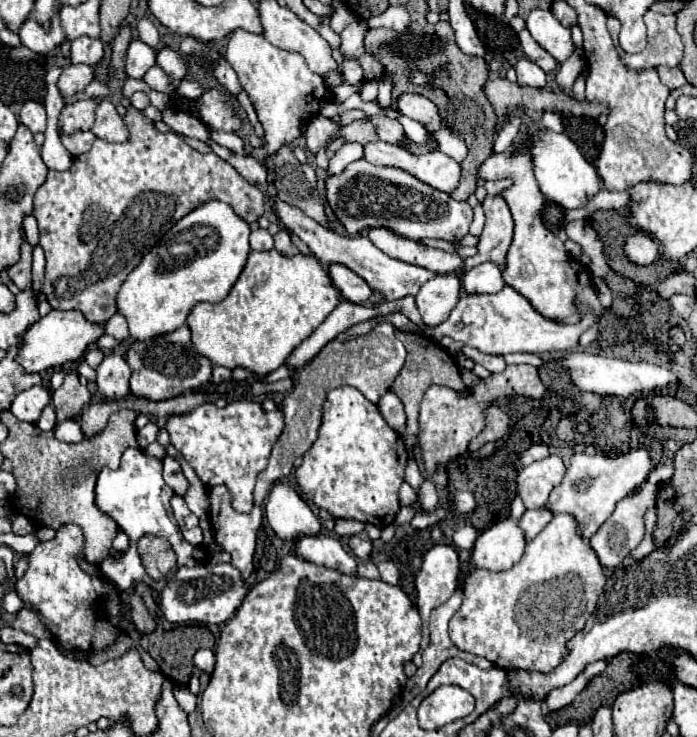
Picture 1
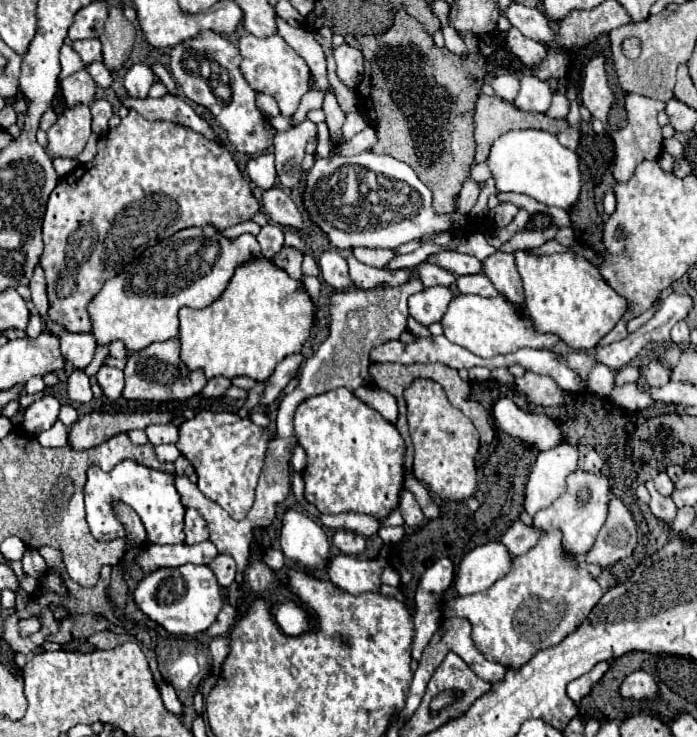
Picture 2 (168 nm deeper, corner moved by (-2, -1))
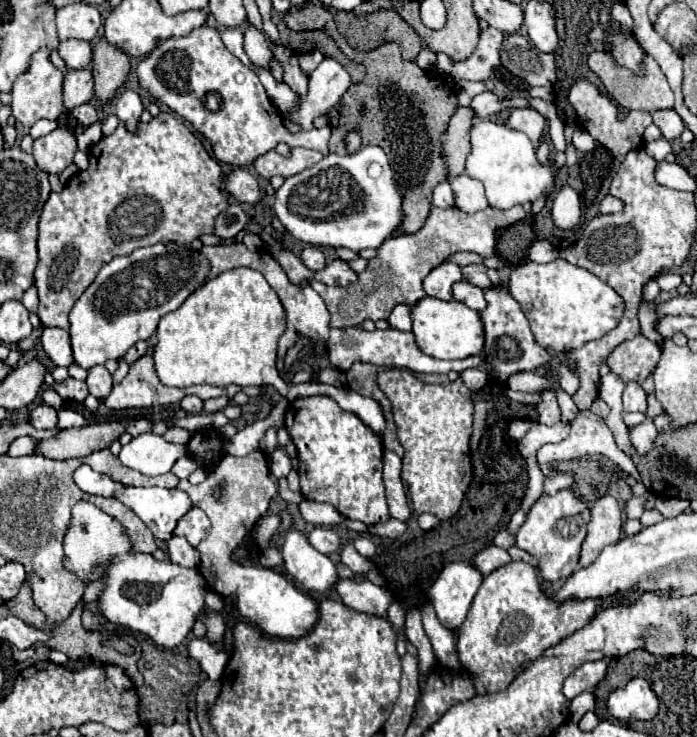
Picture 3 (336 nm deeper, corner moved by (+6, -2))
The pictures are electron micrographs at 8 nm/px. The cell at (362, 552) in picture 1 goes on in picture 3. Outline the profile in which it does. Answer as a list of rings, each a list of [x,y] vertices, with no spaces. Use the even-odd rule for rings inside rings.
[[[314,528],[308,534],[308,540],[318,552],[322,552],[326,556],[330,556],[334,552],[340,552],[340,548],[342,548],[342,542],[340,542],[338,534],[330,528]]]

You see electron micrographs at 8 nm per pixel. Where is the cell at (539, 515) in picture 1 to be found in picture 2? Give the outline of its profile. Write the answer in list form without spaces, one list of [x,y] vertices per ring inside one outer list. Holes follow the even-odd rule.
[[[516,521],[500,537],[500,541],[502,541],[502,545],[506,545],[506,549],[512,557],[518,557],[518,555],[524,555],[526,551],[530,551],[538,543],[538,537],[540,537],[540,529],[526,527],[522,521]]]

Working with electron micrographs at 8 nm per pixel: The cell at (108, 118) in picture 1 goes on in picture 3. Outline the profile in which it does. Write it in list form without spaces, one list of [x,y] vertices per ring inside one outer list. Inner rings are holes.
[[[82,104],[82,106],[74,108],[74,110],[72,110],[72,116],[74,116],[82,126],[90,126],[90,124],[94,124],[94,122],[98,120],[98,112],[96,112],[96,108],[94,108],[92,104]]]

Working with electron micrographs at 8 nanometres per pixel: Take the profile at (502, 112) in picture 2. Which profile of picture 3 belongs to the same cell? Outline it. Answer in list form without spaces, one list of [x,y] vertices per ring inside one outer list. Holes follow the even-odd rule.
[[[462,106],[454,112],[448,132],[442,136],[442,146],[446,152],[446,162],[450,168],[448,178],[464,174],[464,162],[468,158],[470,146],[470,130],[474,126],[474,110],[468,106]]]

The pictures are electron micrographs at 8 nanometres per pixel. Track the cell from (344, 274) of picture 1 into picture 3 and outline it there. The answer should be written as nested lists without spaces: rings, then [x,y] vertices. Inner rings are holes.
[[[308,246],[302,252],[302,262],[310,268],[310,270],[324,270],[326,268],[326,258],[324,254],[316,248],[316,246]]]

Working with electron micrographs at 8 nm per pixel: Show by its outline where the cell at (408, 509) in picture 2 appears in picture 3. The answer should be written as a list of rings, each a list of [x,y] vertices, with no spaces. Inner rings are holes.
[[[390,518],[390,520],[384,522],[384,524],[372,526],[370,534],[374,534],[374,536],[390,536],[390,538],[398,538],[398,536],[402,536],[402,534],[406,532],[406,528],[408,528],[408,522]]]

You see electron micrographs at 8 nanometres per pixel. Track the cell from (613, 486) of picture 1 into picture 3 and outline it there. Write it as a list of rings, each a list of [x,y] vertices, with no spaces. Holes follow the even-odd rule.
[[[572,488],[558,490],[552,496],[542,496],[528,512],[526,522],[516,532],[516,546],[538,558],[538,568],[544,580],[556,582],[568,578],[578,570],[580,546],[586,538],[586,526],[590,522],[590,508]]]

